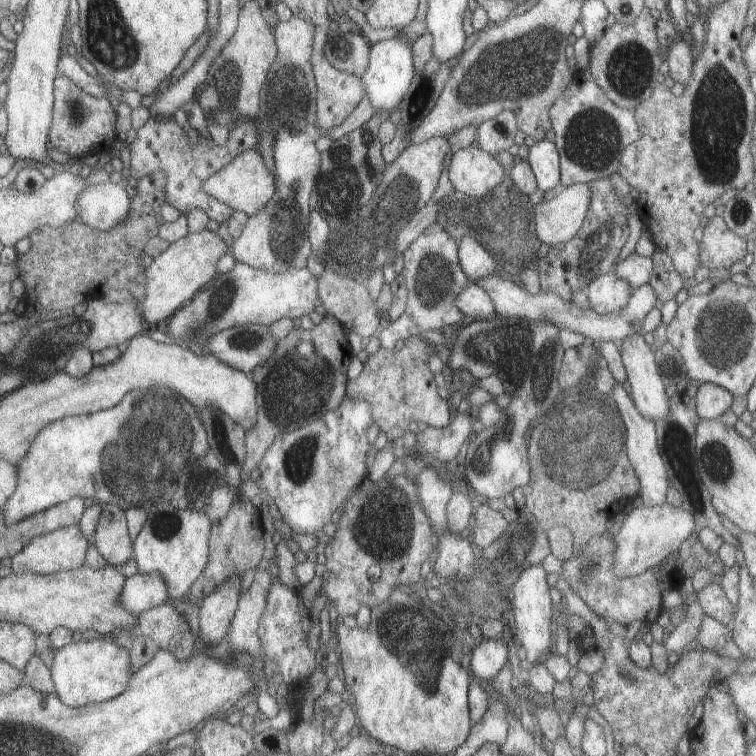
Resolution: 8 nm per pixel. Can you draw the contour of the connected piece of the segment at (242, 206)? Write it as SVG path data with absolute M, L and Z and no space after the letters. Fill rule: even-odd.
M257 148L257 150L247 150L247 152L239 154L227 168L223 168L219 174L209 178L203 184L203 190L209 196L213 196L213 198L225 202L227 206L231 206L235 212L245 212L249 216L255 216L273 200L273 196L277 192L277 186L279 186L277 176L269 170L263 154Z

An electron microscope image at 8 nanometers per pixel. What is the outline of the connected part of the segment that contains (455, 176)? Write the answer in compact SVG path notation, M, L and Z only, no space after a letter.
M479 146L459 150L449 164L449 182L457 192L469 198L483 198L489 192L499 190L503 178L503 166Z

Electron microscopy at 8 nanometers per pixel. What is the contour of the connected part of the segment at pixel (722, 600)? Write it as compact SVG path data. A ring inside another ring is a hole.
M707 584L705 588L701 588L701 592L697 592L697 602L705 616L711 616L723 626L731 624L735 616L735 606L725 598L719 584Z

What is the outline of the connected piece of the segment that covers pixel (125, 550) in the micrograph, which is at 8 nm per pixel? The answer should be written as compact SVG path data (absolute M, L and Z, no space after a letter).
M105 504L101 524L95 534L95 544L107 558L109 566L119 566L135 560L135 542L137 540L131 536L127 512L121 506Z

